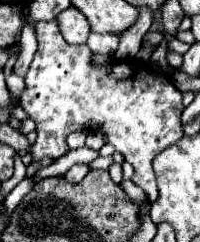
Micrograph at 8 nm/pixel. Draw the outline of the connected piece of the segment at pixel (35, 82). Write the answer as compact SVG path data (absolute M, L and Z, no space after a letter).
M39 21L37 23L37 41L39 49L33 57L33 63L25 77L25 91L21 97L21 107L27 111L27 115L37 123L37 141L31 149L33 161L41 161L43 157L51 157L57 161L63 157L67 147L67 135L73 131L101 131L105 139L135 167L133 183L141 187L149 201L157 201L159 191L155 183L153 173L153 159L157 153L161 153L165 147L175 143L183 137L183 127L179 121L179 113L183 111L181 105L181 91L171 83L171 77L163 71L149 69L147 65L117 65L111 61L103 67L91 65L91 49L87 45L69 45L63 35L59 33L57 21Z

